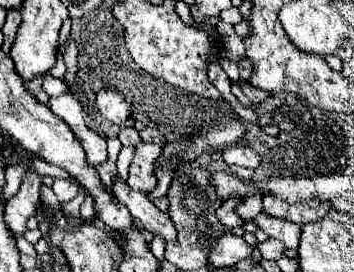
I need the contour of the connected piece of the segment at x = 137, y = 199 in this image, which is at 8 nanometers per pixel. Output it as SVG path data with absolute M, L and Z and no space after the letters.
M114 180L114 194L116 198L130 210L130 214L134 218L138 218L144 228L148 232L152 232L154 236L160 236L164 242L174 242L176 238L176 228L174 228L174 222L170 222L168 214L158 210L148 198L144 192L138 192L138 190L132 190L126 182L122 180Z

